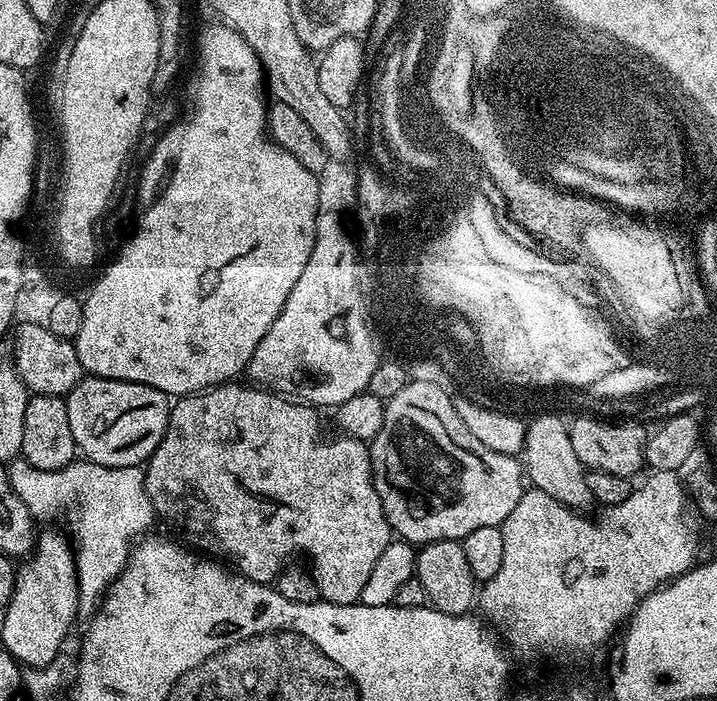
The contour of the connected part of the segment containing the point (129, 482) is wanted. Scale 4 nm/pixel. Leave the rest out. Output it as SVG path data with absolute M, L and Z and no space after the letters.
M17 458L11 461L7 473L13 491L34 517L40 518L43 512L68 512L68 520L72 523L70 540L76 554L76 577L80 595L78 612L81 617L91 617L99 608L104 593L108 591L112 581L128 565L128 556L132 552L134 541L141 534L147 533L151 529L148 527L151 526L152 520L154 521L152 503L144 485L144 468L141 466L107 468L91 462L73 462L62 470L38 470L22 458Z

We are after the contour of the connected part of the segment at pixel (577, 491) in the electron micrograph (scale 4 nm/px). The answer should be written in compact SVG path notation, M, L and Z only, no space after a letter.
M540 414L537 420L527 421L528 433L522 453L522 468L530 481L531 487L550 494L559 504L568 508L584 510L593 503L590 486L586 486L588 472L580 463L578 454L574 454L574 445L570 443L568 424L560 416Z

